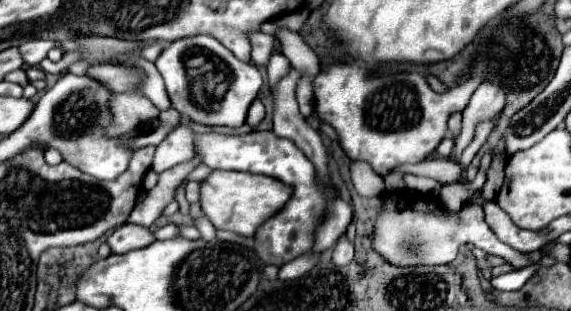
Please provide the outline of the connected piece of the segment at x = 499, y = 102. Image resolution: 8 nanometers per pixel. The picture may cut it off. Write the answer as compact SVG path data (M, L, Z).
M484 82L476 88L468 106L462 112L464 114L462 130L454 138L454 152L452 154L456 160L460 160L464 148L472 142L472 138L476 134L476 126L480 122L486 122L486 120L494 118L496 114L500 114L504 102L506 102L506 98L502 98L502 90L498 90L498 86L494 86L492 82Z

